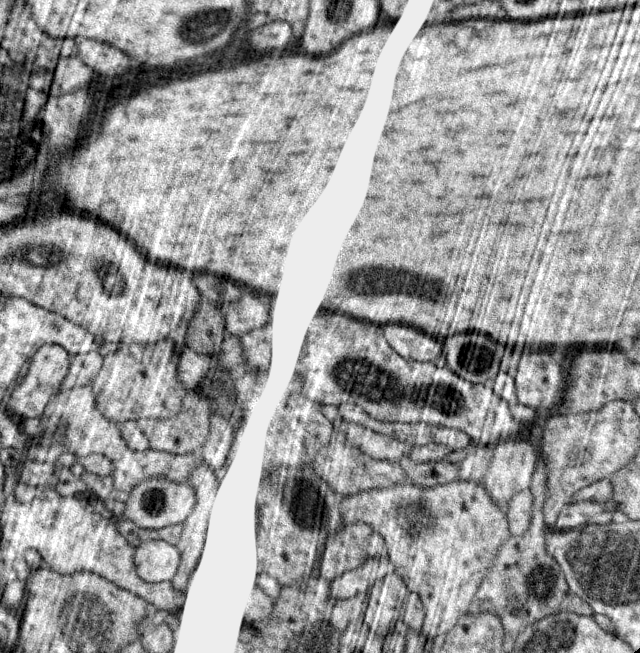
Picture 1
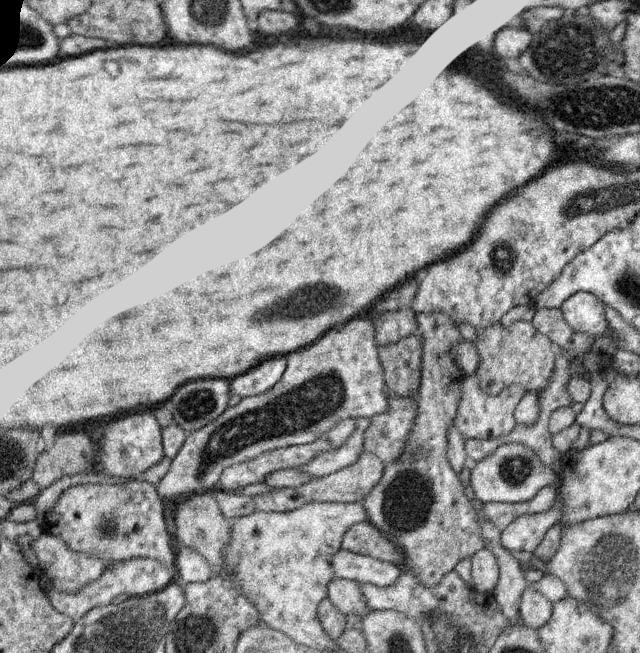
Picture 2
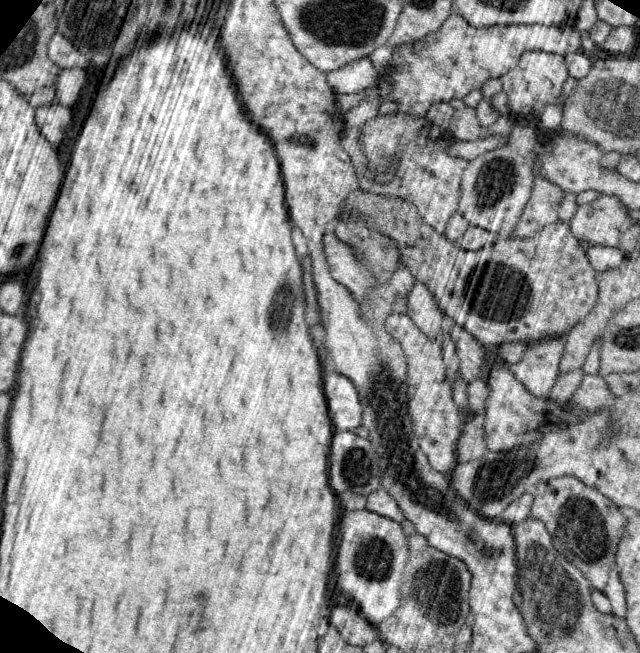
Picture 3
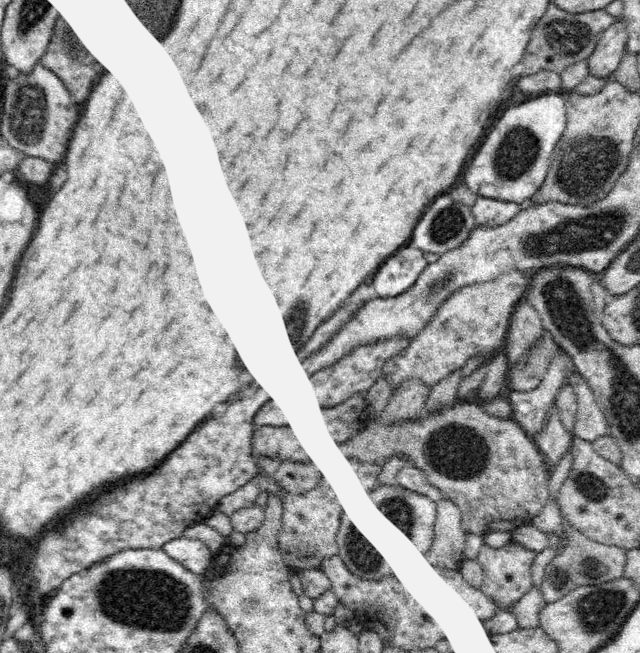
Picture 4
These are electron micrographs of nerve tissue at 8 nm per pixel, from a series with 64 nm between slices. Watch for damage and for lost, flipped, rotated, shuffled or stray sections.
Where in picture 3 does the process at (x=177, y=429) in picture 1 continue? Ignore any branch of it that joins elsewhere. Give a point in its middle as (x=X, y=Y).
(x=428, y=177)

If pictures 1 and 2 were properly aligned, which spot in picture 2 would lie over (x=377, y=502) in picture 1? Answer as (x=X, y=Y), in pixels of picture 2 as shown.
(x=333, y=512)

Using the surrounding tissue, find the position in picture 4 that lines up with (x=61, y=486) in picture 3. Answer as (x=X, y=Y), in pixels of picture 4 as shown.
(x=223, y=34)

